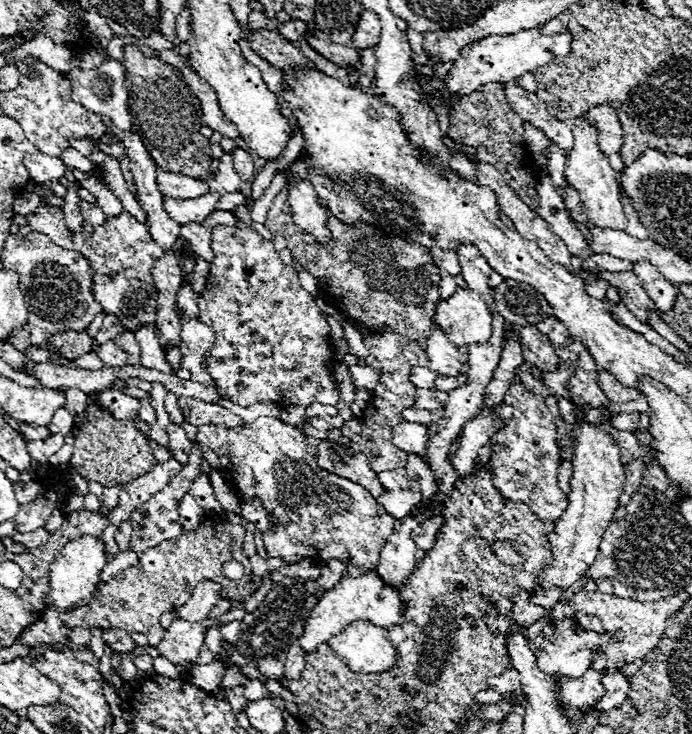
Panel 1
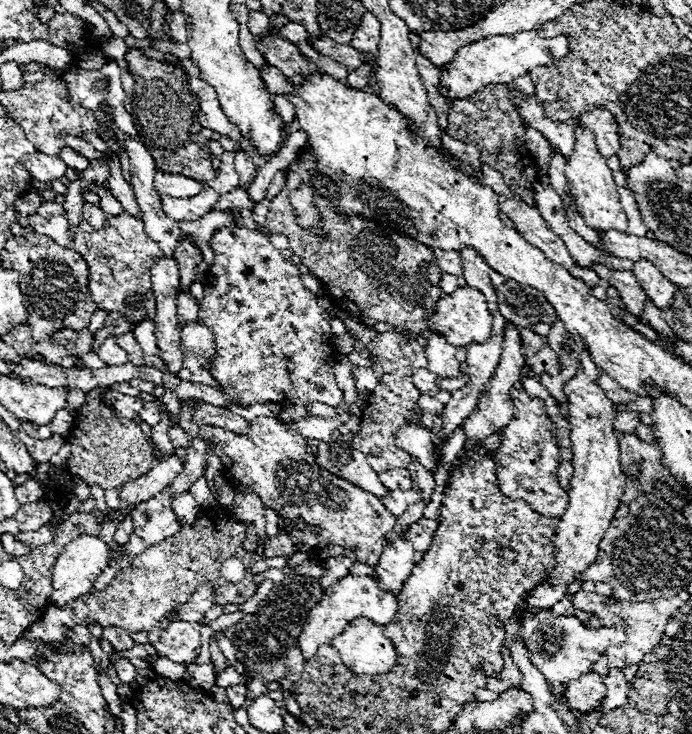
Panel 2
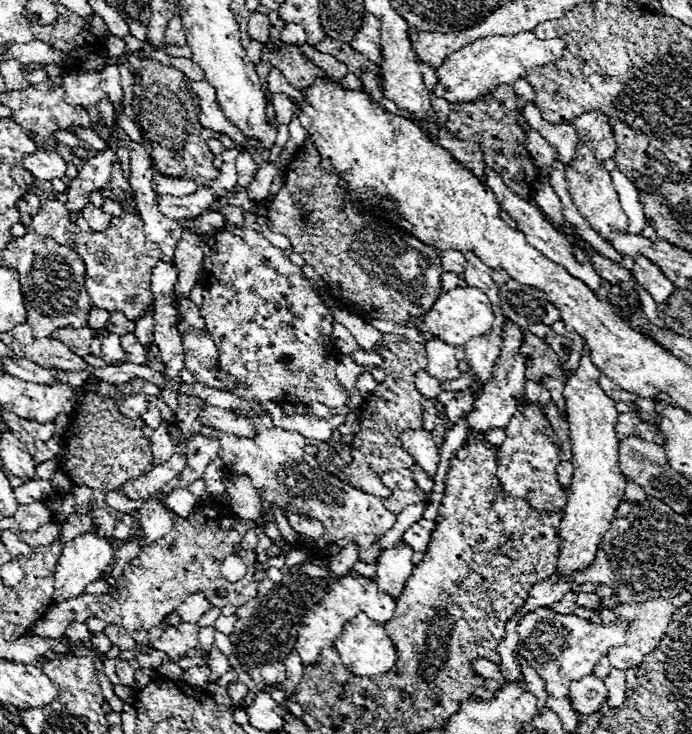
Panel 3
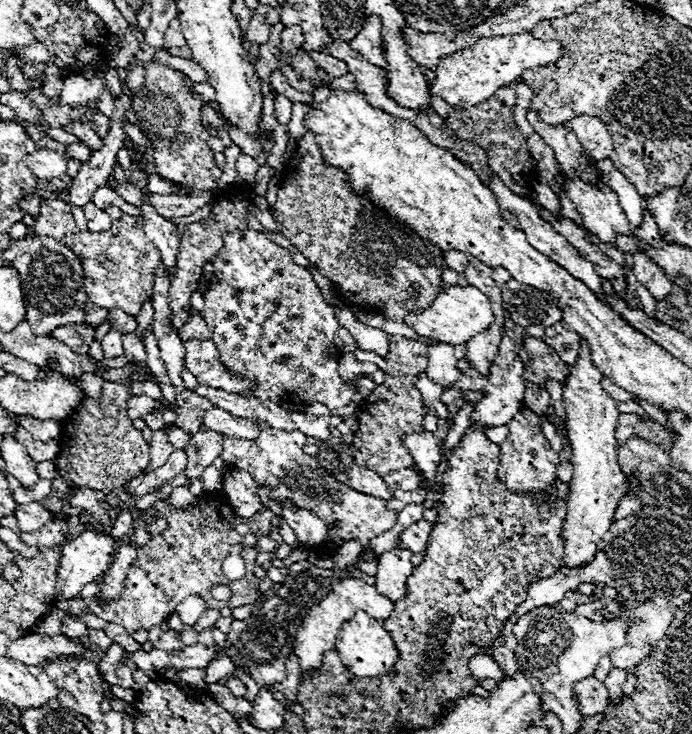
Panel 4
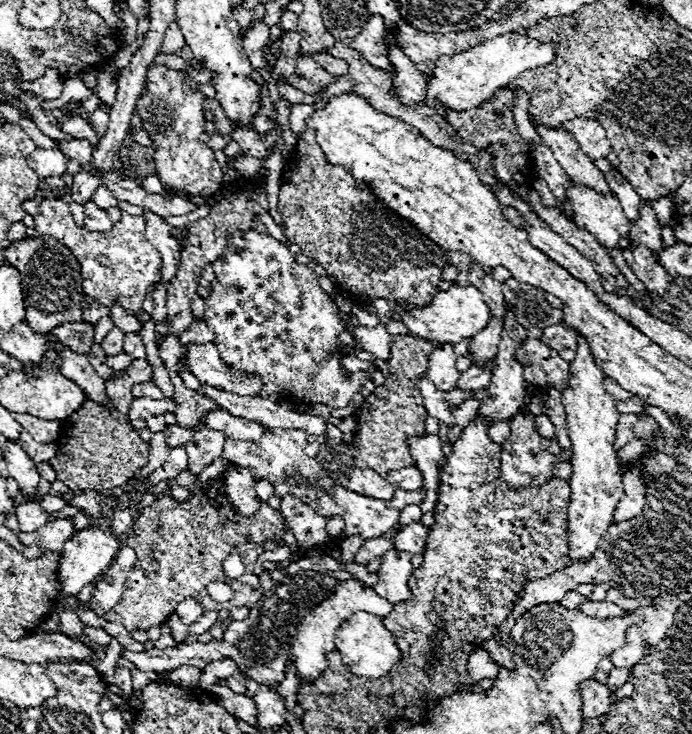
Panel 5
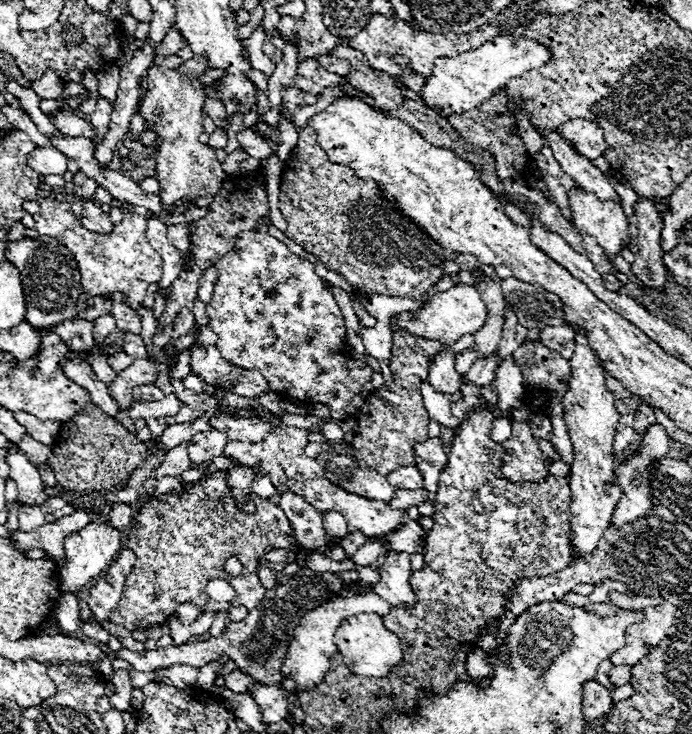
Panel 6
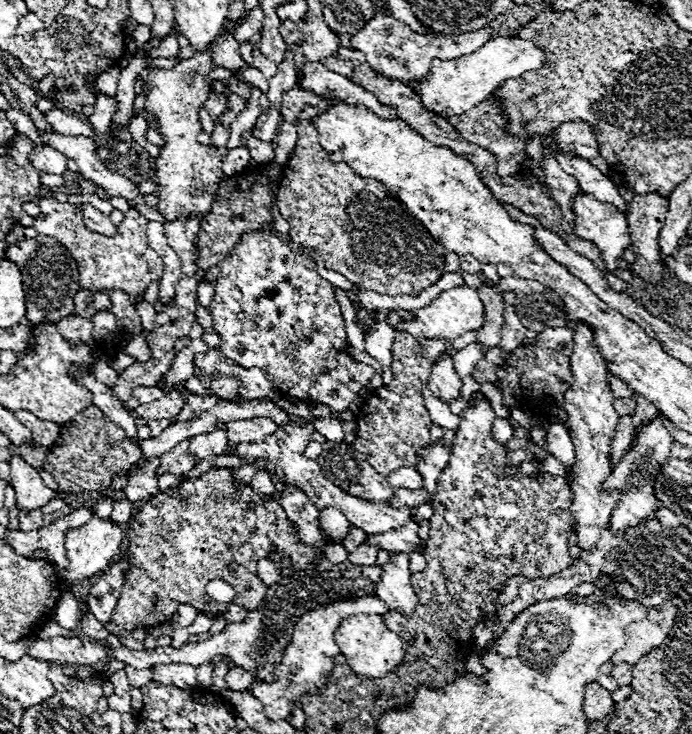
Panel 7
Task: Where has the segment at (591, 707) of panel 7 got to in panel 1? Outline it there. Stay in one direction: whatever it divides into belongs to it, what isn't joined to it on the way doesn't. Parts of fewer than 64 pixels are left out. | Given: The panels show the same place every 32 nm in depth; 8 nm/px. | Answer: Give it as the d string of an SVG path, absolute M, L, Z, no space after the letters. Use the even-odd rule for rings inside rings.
M588 668L580 678L558 678L556 680L558 698L564 704L586 710L594 700L598 700L606 690L600 684L600 672Z

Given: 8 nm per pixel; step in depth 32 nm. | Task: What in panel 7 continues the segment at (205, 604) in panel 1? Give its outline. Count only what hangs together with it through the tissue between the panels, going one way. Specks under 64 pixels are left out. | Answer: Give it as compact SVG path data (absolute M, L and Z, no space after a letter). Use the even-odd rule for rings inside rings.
M180 604L172 616L172 620L176 620L180 626L190 626L194 622L194 618L198 616L198 610L190 604Z

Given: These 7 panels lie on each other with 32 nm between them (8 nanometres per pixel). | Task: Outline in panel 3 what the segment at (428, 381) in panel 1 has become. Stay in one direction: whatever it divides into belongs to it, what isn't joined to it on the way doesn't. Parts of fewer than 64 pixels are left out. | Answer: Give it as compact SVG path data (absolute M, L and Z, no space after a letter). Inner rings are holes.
M418 370L414 374L414 386L426 396L426 398L436 398L442 392L442 386L438 384L438 380L432 376L428 376L426 370Z

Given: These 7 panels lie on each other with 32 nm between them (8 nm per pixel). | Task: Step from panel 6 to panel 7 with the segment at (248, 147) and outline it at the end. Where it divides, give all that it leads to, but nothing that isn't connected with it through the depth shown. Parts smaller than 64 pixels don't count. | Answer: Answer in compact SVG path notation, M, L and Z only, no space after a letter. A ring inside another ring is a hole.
M244 132L242 134L242 144L248 148L250 156L260 162L260 164L266 164L268 160L274 158L274 148L268 144L268 142L262 142L258 140L252 132Z

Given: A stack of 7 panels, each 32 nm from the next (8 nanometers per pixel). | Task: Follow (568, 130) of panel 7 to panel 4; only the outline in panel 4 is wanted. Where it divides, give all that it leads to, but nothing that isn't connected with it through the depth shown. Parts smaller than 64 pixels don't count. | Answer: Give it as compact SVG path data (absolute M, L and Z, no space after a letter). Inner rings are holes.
M578 116L566 126L574 128L578 142L590 152L594 160L606 160L614 152L614 142L610 140L608 126L596 116Z

